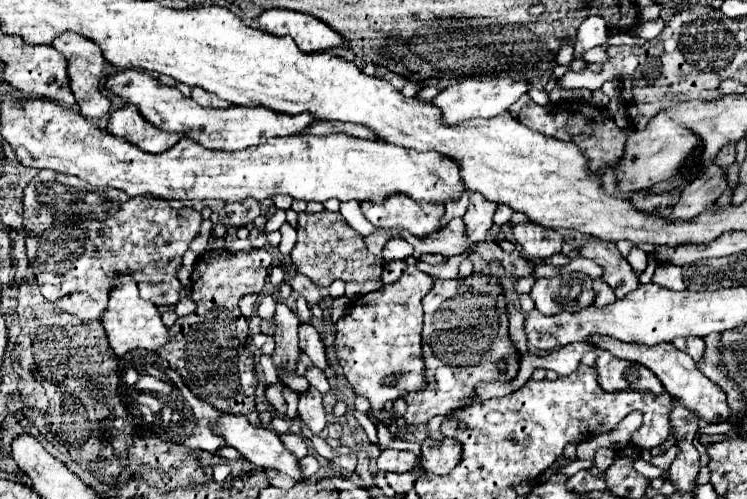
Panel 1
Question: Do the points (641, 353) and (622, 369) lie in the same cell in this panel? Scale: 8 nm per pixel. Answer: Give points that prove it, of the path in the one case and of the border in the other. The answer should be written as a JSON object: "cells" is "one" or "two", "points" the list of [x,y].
{"cells":"two","points":[[602,350],[609,350],[618,358],[643,364],[656,374],[658,380],[664,385],[665,391]]}

